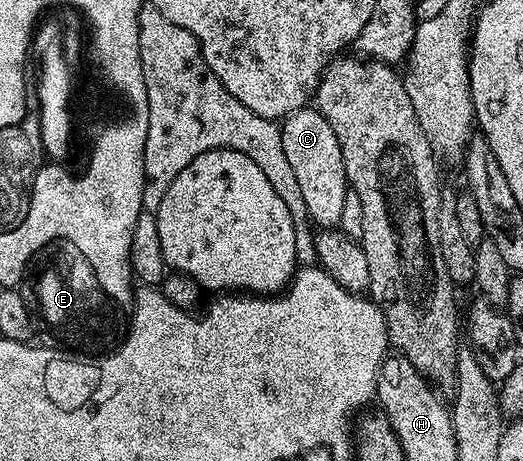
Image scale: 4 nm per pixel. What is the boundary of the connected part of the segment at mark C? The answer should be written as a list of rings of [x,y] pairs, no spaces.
[[[314,106],[302,107],[282,120],[281,145],[285,149],[289,169],[293,169],[293,177],[297,177],[301,198],[305,200],[307,216],[312,224],[319,229],[338,228],[349,184],[345,157],[341,157],[341,145],[337,142],[337,133],[333,133],[333,125],[329,125]]]

